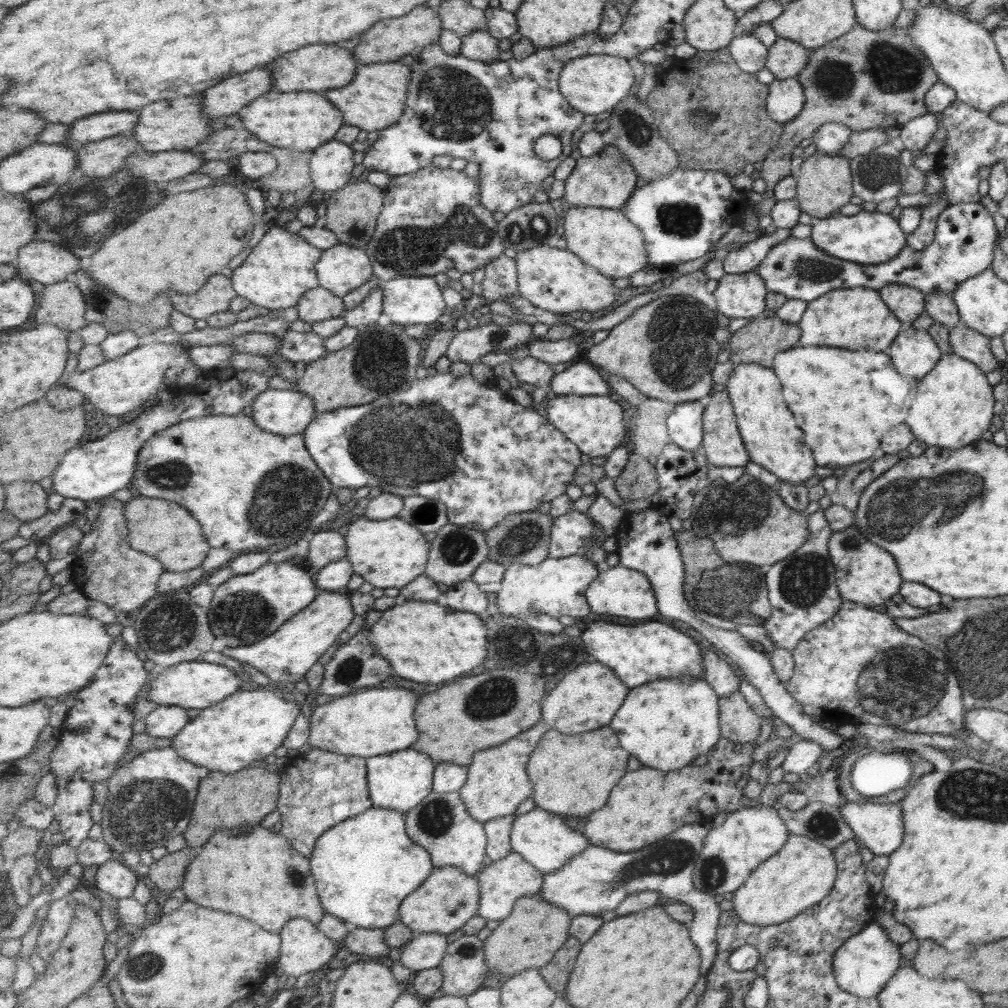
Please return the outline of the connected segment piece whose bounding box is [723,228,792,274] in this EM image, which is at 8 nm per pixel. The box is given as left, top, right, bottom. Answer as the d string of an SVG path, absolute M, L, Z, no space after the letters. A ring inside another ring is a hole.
M777 228L774 234L766 235L762 233L754 242L748 242L741 247L733 247L726 258L724 258L724 273L743 274L751 272L758 267L766 257L769 250L780 241L791 237L792 229Z

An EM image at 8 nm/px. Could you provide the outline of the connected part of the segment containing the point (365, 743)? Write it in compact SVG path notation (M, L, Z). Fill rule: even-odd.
M406 688L364 689L357 694L336 697L315 710L310 744L332 753L366 759L412 749L421 735L416 724L418 700L418 694Z

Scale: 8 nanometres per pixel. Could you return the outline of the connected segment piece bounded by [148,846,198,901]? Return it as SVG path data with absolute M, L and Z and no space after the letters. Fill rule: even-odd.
M190 846L168 853L164 858L155 860L150 866L148 876L162 890L161 901L168 900L168 894L177 888L182 889L189 866L198 856L198 850Z

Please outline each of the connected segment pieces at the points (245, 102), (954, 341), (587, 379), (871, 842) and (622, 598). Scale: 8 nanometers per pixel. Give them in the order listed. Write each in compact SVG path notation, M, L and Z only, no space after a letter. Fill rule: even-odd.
M258 68L223 80L205 93L204 110L212 118L239 114L256 99L275 88L270 68Z
M962 322L949 332L949 344L954 354L968 359L968 362L978 366L985 374L1001 367L990 350L990 339Z
M592 362L571 363L565 371L558 373L549 386L557 396L570 394L602 396L614 395L608 379Z
M844 804L838 805L846 825L853 830L855 839L866 846L874 856L893 853L902 843L905 831L904 815L898 804Z
M621 563L602 570L600 576L591 584L587 597L596 614L609 614L630 620L655 620L660 618L659 597L655 585L644 571L624 566Z

